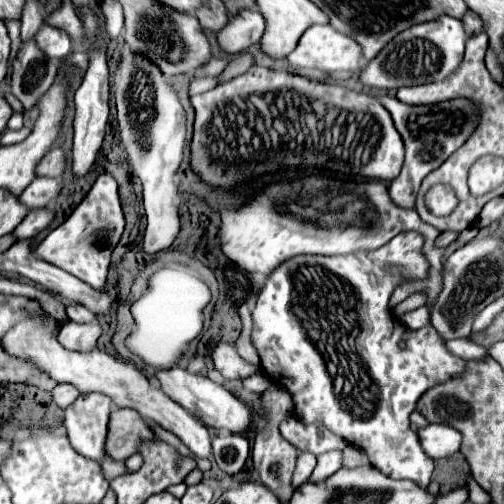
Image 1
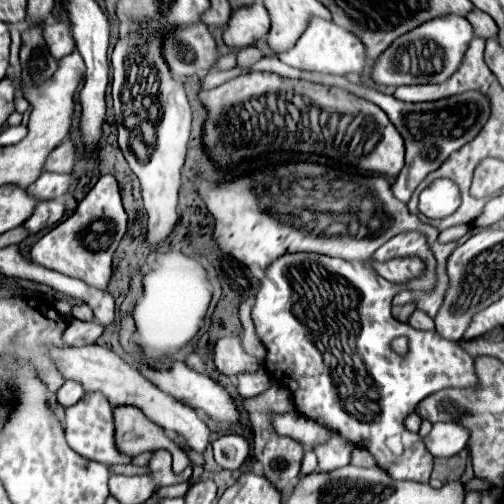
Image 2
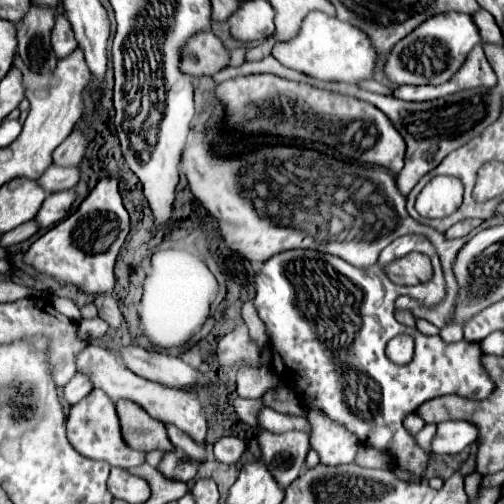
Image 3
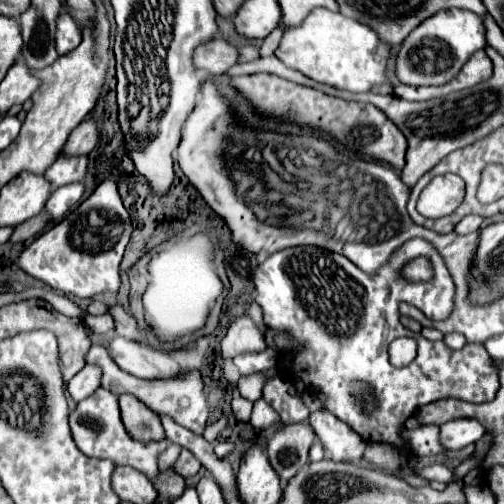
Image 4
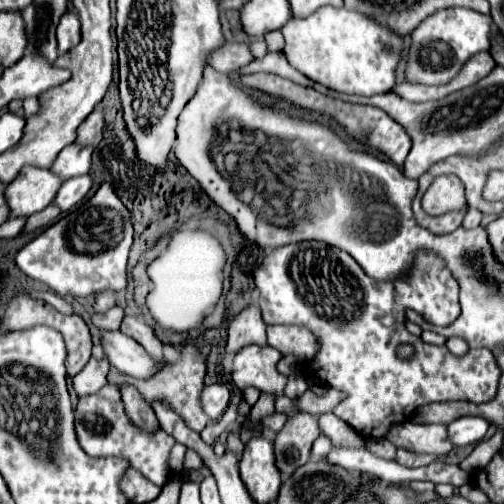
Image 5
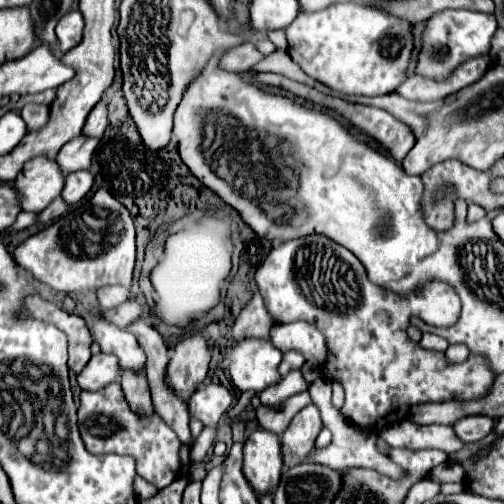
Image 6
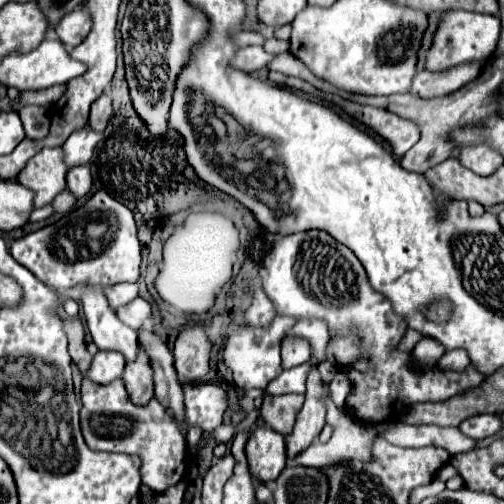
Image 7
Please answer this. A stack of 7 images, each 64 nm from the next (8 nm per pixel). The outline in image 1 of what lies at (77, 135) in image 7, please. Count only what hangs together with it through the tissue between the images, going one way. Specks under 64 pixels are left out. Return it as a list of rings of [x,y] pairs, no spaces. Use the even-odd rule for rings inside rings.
[[[34,178],[32,184],[18,196],[18,200],[28,208],[28,210],[36,210],[36,208],[46,208],[50,202],[56,200],[56,196],[60,194],[60,180],[50,180],[50,178]]]

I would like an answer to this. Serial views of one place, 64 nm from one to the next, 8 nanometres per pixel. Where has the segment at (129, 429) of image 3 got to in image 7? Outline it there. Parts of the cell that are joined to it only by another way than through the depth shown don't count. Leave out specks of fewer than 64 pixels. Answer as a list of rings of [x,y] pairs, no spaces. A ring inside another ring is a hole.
[[[140,352],[134,362],[126,364],[122,380],[134,404],[148,404],[148,400],[154,398],[152,368],[150,368],[150,358],[146,356],[146,352]]]

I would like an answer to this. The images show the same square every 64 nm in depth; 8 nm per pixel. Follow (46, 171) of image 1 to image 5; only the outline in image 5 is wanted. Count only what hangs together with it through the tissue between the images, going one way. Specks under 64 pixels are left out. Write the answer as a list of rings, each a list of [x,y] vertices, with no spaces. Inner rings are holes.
[[[96,106],[94,114],[88,116],[80,128],[76,130],[76,140],[82,146],[96,146],[102,140],[102,128],[104,128],[104,118],[102,118],[101,106]]]

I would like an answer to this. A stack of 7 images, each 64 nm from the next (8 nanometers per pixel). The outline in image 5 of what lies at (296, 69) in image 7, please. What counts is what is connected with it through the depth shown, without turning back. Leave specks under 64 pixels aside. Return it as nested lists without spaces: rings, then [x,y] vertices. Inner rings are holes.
[[[272,52],[266,54],[262,60],[254,60],[250,64],[246,64],[244,68],[240,68],[240,74],[252,74],[252,72],[274,72],[282,78],[288,78],[292,82],[298,82],[302,86],[310,86],[310,78],[306,78],[304,74],[300,74],[298,70],[294,70],[286,60],[282,52]]]

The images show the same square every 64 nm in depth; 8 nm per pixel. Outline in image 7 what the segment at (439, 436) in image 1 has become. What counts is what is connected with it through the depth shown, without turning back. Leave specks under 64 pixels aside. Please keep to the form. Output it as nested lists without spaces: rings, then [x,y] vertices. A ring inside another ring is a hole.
[[[480,414],[464,420],[460,426],[460,432],[472,440],[482,440],[486,436],[496,434],[502,428],[502,422],[498,422],[498,416],[494,414]]]

